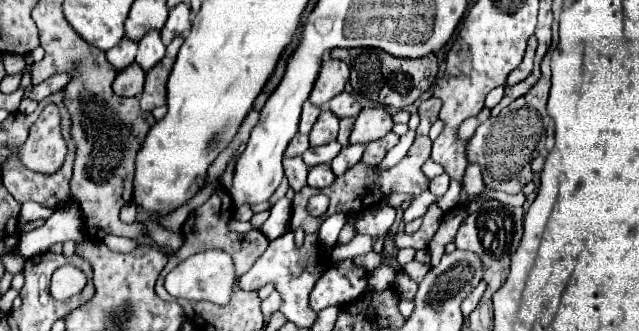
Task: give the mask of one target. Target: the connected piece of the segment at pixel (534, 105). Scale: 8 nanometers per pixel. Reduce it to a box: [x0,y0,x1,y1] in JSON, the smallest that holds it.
[466,66,550,196]

